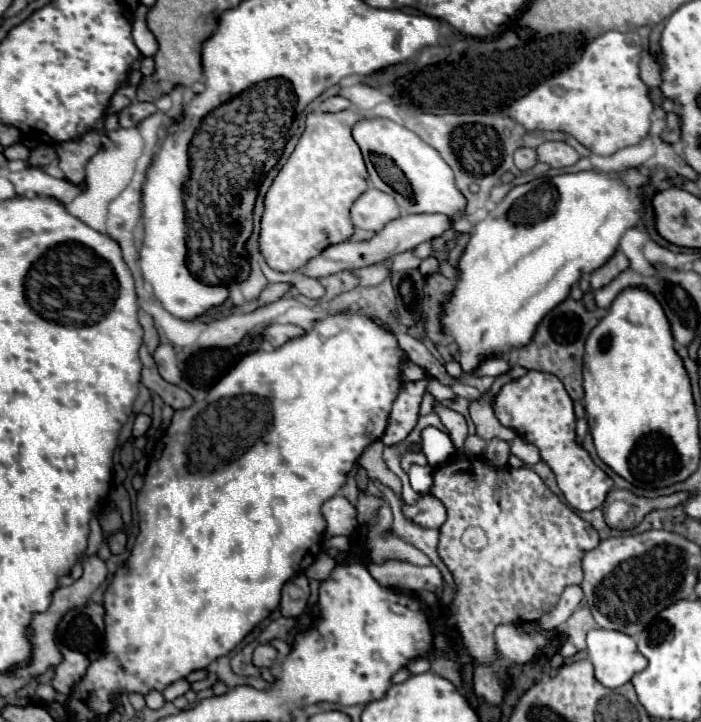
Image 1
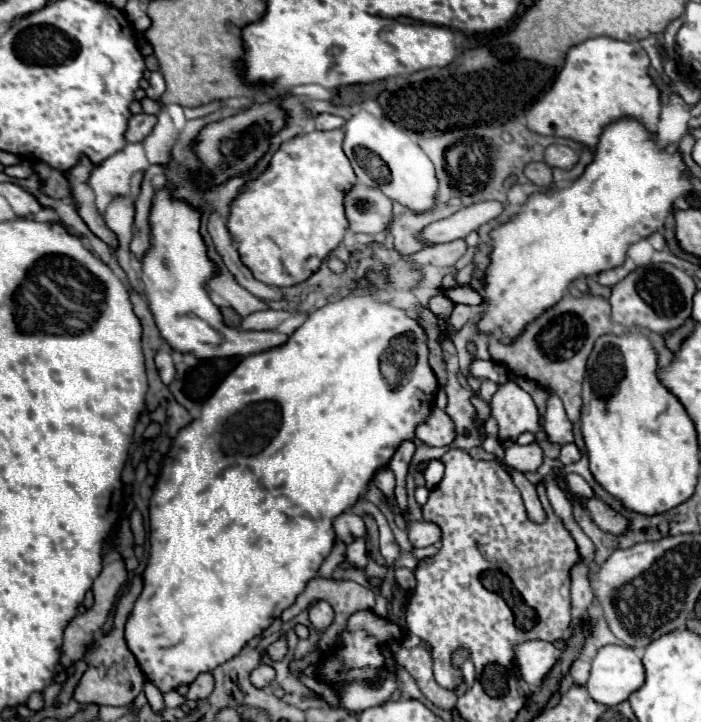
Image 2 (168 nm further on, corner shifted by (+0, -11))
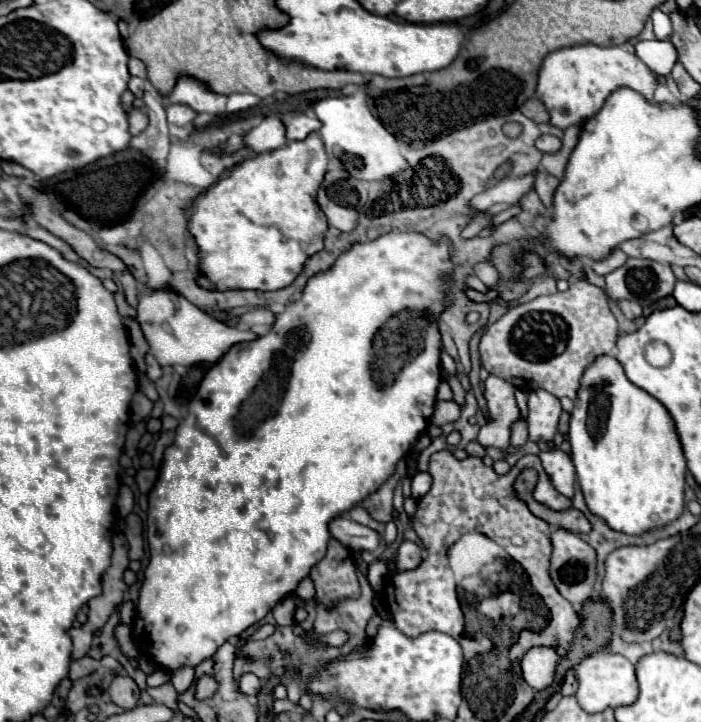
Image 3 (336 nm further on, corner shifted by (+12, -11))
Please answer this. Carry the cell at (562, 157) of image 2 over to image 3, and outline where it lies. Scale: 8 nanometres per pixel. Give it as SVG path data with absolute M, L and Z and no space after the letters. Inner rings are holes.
M540 136L536 140L536 148L544 154L554 154L560 150L560 146L562 146L562 142L556 136Z

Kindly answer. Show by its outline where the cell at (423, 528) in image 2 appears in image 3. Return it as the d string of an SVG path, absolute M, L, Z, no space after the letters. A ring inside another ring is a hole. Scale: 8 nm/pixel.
M404 540L398 548L398 556L396 556L396 568L398 570L412 570L420 564L420 548L410 542L410 540Z

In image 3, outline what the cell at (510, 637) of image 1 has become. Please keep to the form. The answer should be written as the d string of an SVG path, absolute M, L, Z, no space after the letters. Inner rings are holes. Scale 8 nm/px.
M534 646L530 648L524 658L520 660L520 668L522 668L522 678L526 680L526 684L532 690L542 690L546 686L552 684L554 678L554 670L556 670L556 662L558 662L558 654L554 648L548 646Z

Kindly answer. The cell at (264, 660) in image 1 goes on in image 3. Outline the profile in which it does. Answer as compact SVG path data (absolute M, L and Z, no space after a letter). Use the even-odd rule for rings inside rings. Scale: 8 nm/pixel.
M242 674L240 678L240 690L248 696L256 696L260 690L260 680L256 674Z

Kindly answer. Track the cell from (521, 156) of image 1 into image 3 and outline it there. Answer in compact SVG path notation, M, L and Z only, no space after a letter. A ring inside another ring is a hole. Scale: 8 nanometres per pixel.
M538 170L534 178L536 178L536 180L534 180L534 190L536 190L536 194L540 196L542 204L544 204L546 208L550 208L550 206L552 206L552 194L554 194L556 186L560 184L560 180L554 178L554 176L550 176L550 174L544 172L544 170Z

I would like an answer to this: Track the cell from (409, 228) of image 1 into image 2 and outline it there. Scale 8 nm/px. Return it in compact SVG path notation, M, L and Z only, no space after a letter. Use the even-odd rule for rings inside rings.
M496 200L476 202L444 220L432 222L430 226L424 228L422 238L430 244L442 244L442 242L452 242L456 238L466 238L470 232L478 230L482 224L498 218L502 210L504 210L504 204Z

